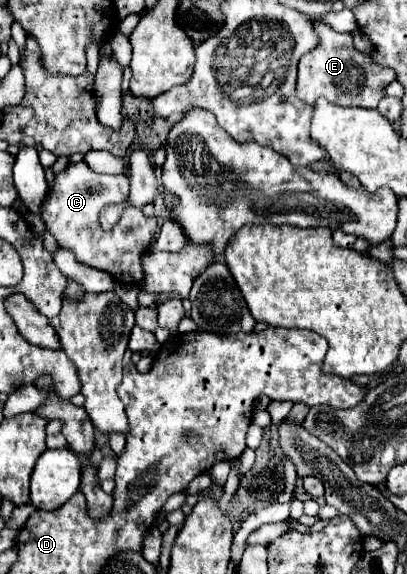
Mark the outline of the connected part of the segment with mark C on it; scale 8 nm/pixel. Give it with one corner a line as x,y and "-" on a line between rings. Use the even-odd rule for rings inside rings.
85,161
73,163
61,173
55,175
51,189
41,205
41,219
45,221
49,233
57,243
71,249
77,261
87,263
95,269
107,271
115,279
135,285
143,281
141,257
149,241
157,233
157,217
143,215
141,209
129,207
117,221
111,231
101,229
99,211
109,203
123,203
129,195
129,177
127,175
99,175
89,169

